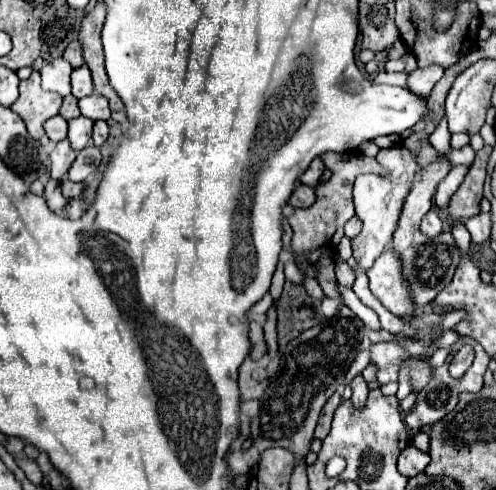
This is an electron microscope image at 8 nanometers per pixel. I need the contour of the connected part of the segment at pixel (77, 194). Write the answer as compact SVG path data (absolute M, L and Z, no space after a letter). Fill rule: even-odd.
M68 178L62 180L62 192L64 192L64 196L66 196L70 202L82 198L82 188L84 188L84 184L74 184L74 182L70 182Z

